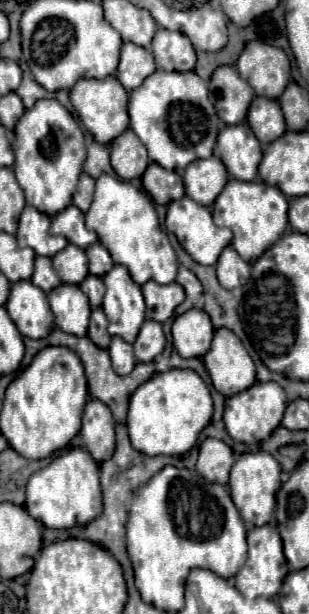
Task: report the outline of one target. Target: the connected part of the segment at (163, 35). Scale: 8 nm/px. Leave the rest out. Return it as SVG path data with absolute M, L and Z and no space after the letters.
M158 28L154 40L152 40L152 52L156 58L156 66L166 72L186 72L194 70L196 64L196 52L188 36L180 30L164 30Z

